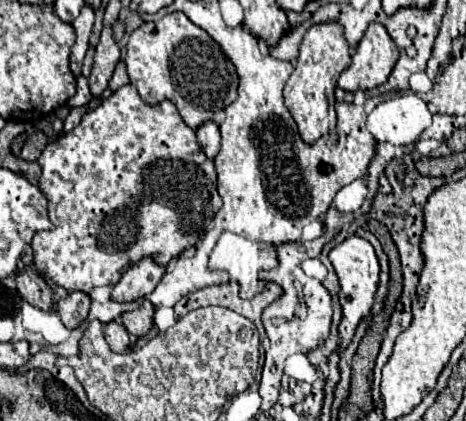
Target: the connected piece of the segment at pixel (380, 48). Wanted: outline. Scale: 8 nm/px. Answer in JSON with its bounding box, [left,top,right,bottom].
[338,22,398,92]

